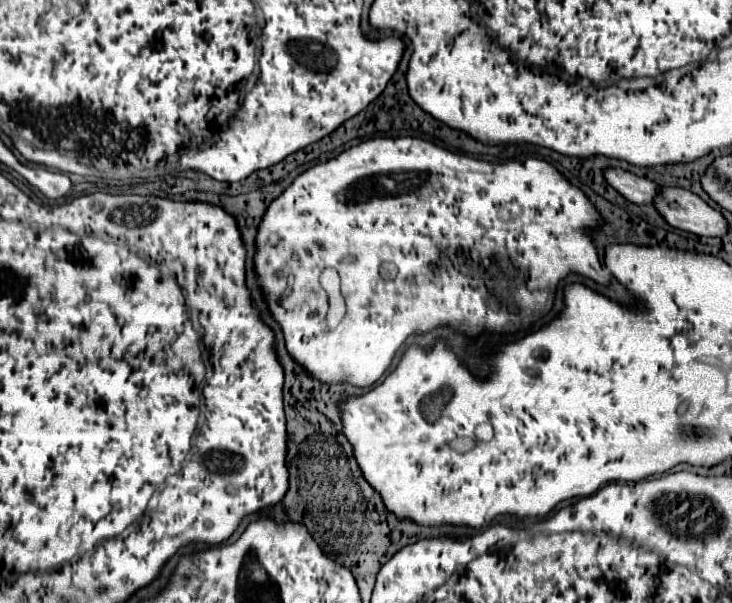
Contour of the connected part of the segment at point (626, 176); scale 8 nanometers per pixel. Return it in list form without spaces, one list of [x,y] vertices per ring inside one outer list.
[[[611,168],[605,170],[605,178],[607,182],[621,194],[625,196],[629,202],[633,204],[653,204],[655,198],[659,196],[659,186],[647,178],[639,178],[631,172],[619,170],[619,168]]]

